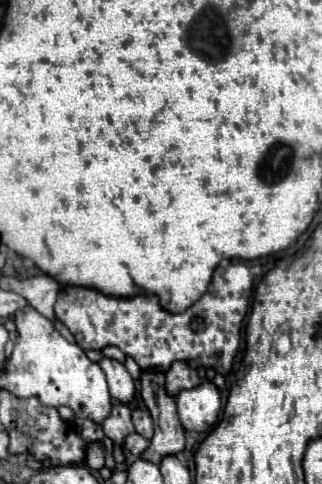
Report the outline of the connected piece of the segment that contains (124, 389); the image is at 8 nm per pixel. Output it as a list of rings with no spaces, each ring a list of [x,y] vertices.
[[[107,356],[99,360],[99,366],[103,368],[103,372],[107,376],[111,396],[123,404],[131,402],[133,394],[135,394],[135,384],[133,384],[133,378],[129,376],[129,372],[125,370],[125,366]]]

